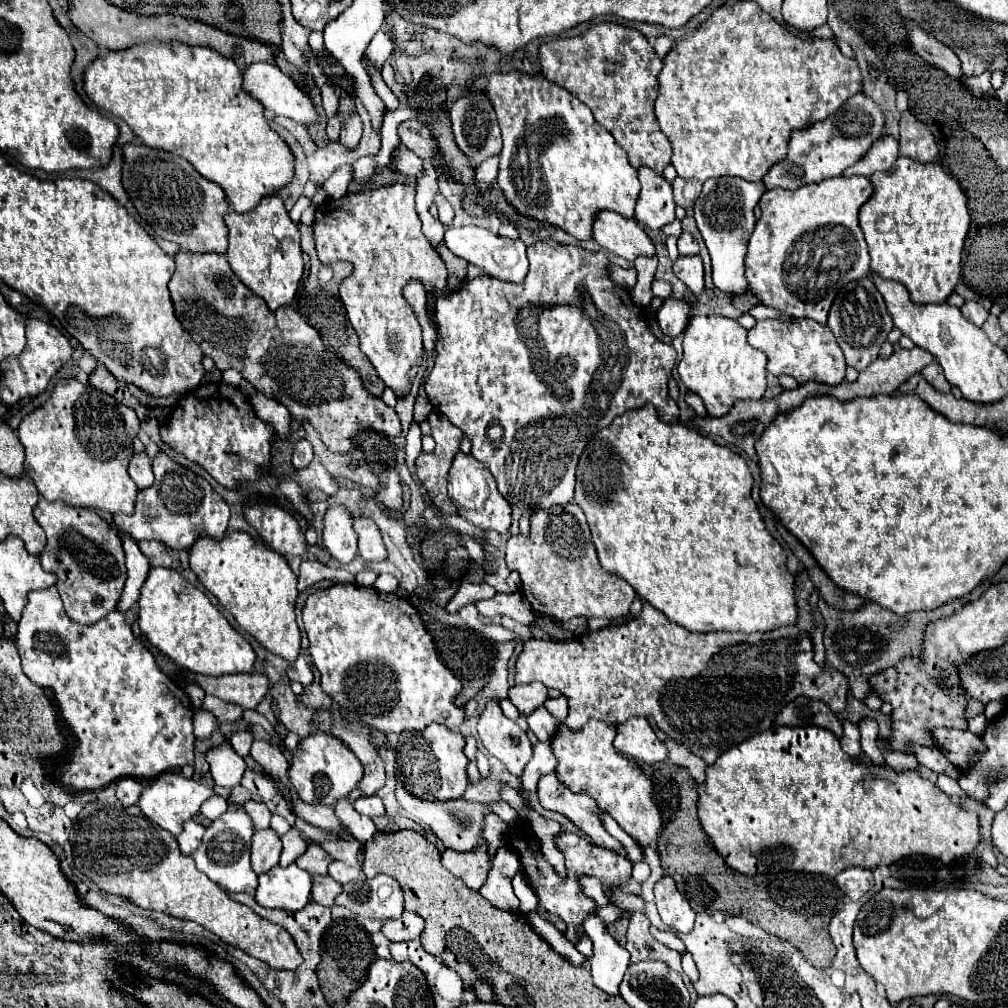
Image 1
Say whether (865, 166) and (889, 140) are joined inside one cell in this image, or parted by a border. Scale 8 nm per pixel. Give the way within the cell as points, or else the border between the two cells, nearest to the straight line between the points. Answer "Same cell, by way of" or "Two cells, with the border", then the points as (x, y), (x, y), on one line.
Same cell, by way of (878, 152)

